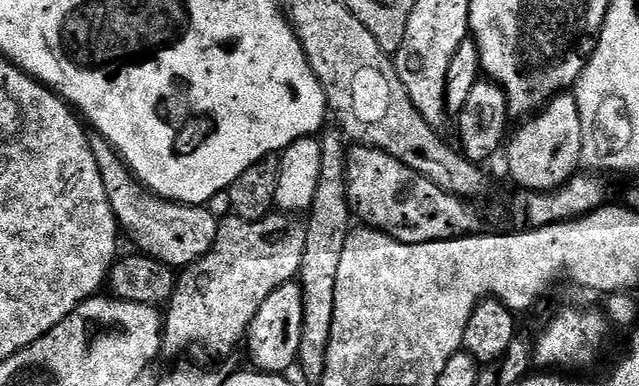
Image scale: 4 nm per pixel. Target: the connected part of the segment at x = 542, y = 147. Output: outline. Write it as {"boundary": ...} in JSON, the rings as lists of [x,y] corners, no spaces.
{"boundary":[[[561,94],[548,101],[539,112],[529,115],[520,129],[511,133],[506,144],[508,172],[526,190],[547,190],[564,184],[582,168],[582,117],[579,114],[575,95]]]}

